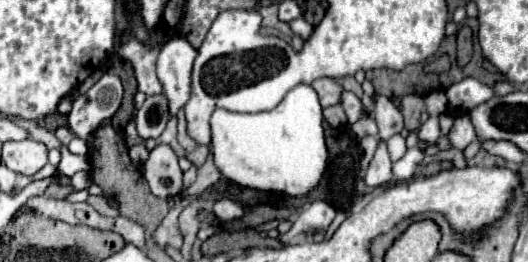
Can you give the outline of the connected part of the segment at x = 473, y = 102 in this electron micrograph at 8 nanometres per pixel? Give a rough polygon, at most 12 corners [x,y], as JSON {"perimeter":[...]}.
{"perimeter":[[474,77],[446,89],[448,107],[468,111],[494,91]]}

